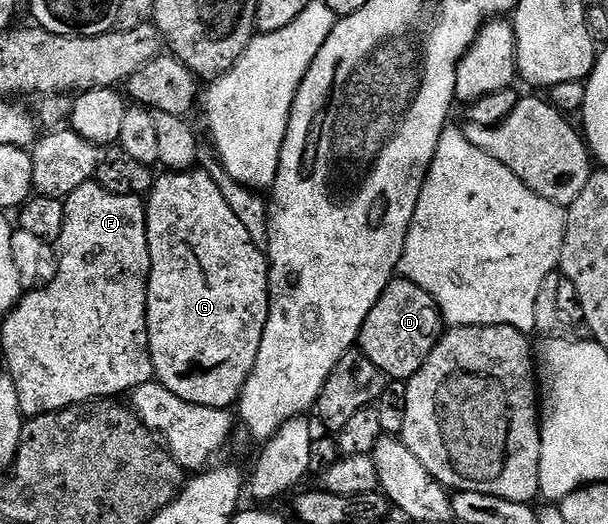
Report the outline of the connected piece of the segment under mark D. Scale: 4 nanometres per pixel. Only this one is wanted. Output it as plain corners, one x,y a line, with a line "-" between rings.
396,277
391,284
377,297
377,305
369,309
369,317
365,317
365,325
361,325
358,350
363,352
381,373
391,381
406,381
414,377
417,369
433,353
439,336
444,330
443,317
439,306
417,285
408,279

